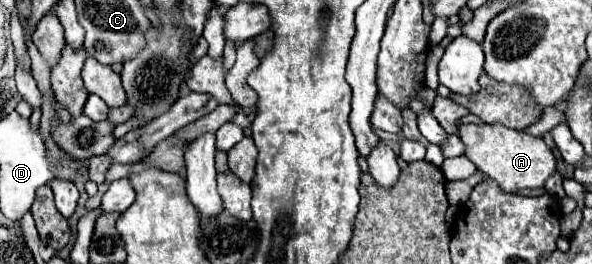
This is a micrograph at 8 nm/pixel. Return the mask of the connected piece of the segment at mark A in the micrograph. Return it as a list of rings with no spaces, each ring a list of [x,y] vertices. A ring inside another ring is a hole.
[[[460,124],[460,140],[466,146],[466,156],[488,178],[496,180],[504,192],[524,188],[544,188],[544,182],[556,168],[552,150],[542,138],[530,136],[522,130],[510,130],[500,124]]]

